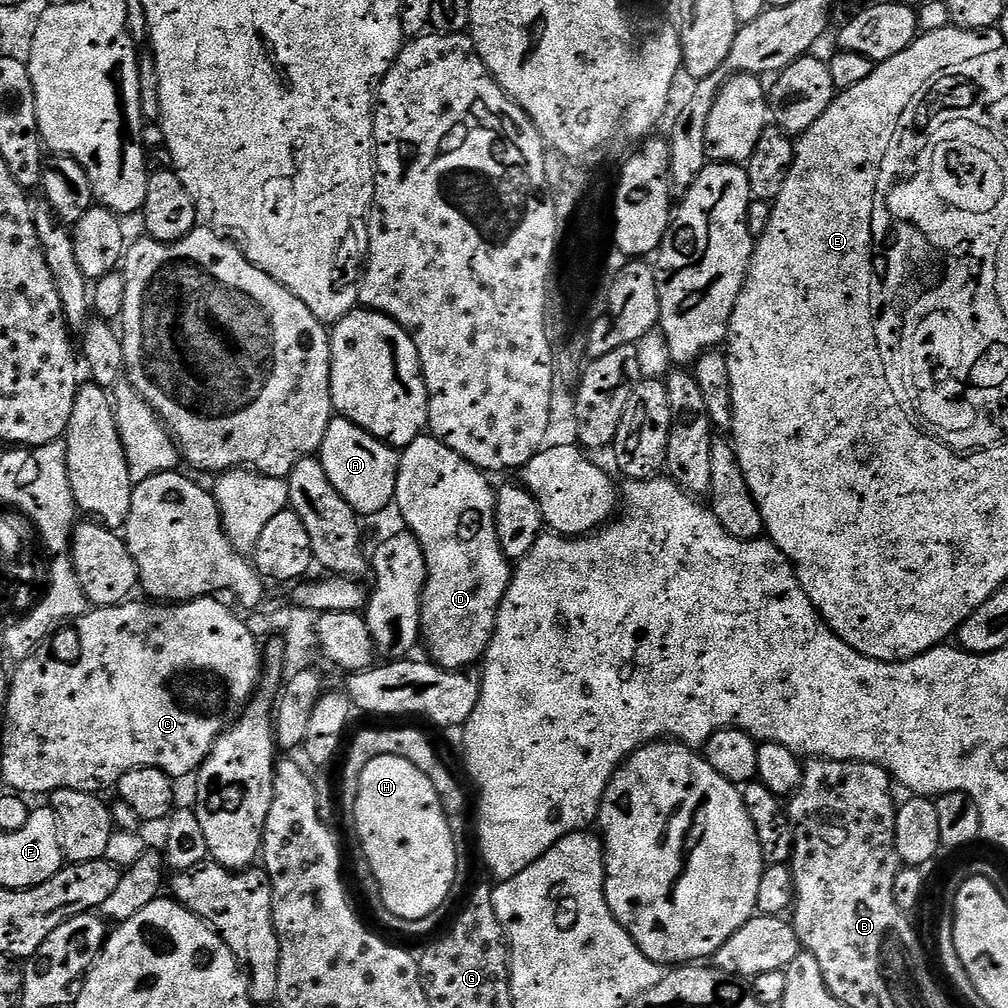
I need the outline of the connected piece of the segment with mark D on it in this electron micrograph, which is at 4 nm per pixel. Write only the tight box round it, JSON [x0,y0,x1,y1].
[395,434,513,670]

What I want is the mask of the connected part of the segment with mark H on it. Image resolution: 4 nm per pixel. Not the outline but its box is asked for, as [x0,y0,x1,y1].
[354,756,458,920]

